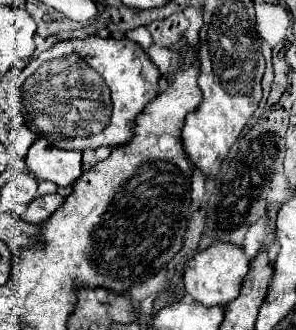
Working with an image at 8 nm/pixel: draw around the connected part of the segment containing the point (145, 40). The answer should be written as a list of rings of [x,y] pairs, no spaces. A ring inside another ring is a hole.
[[[135,27],[135,29],[127,31],[127,33],[125,33],[125,37],[133,39],[135,43],[139,43],[139,45],[141,45],[141,47],[145,47],[145,49],[149,49],[149,47],[153,45],[153,39],[151,39],[151,33],[147,31],[147,27]]]

